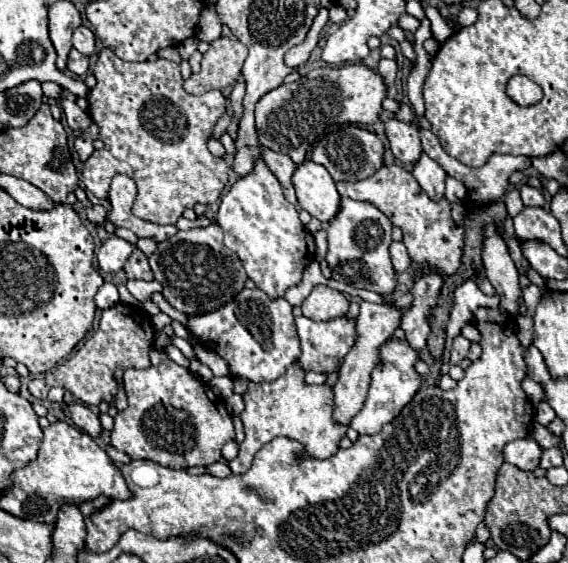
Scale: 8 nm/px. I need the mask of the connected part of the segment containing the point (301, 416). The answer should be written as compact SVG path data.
M293 362L287 372L269 384L247 382L247 392L243 394L245 410L241 412L241 422L245 426L245 440L239 444L239 454L229 462L233 474L247 472L251 468L253 456L261 446L277 436L295 438L305 444L309 456L313 458L329 458L339 450L341 438L345 438L349 426L333 420L333 386L327 384L307 384L305 370L299 362Z

